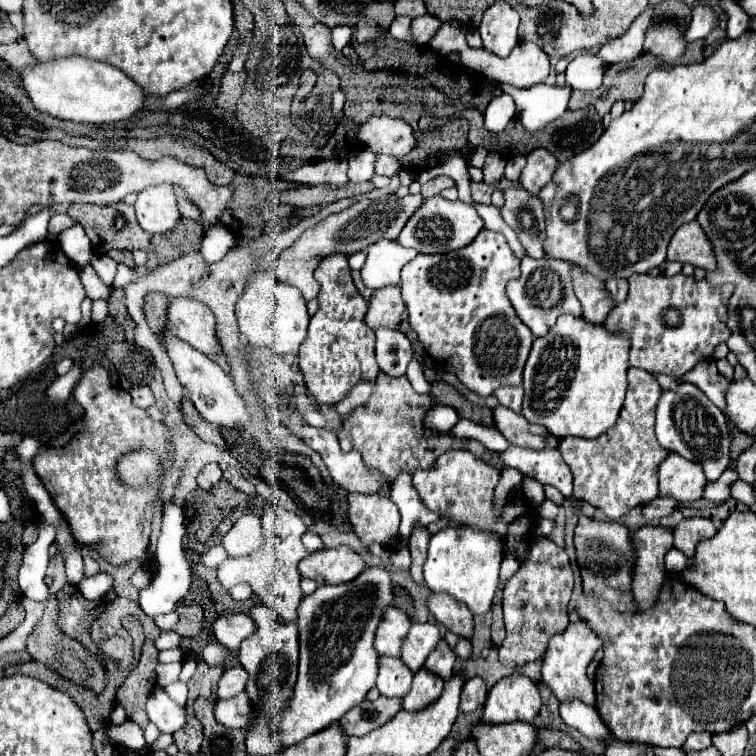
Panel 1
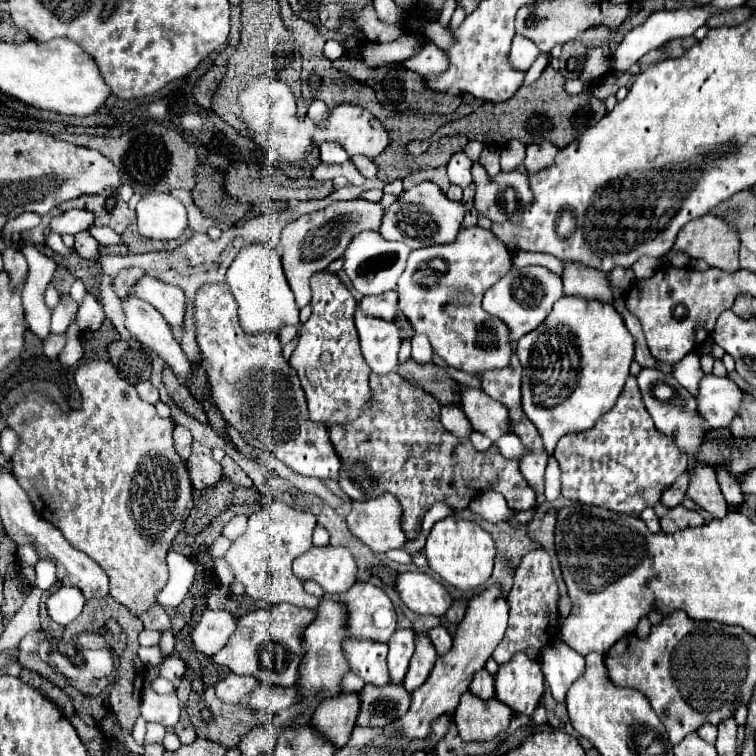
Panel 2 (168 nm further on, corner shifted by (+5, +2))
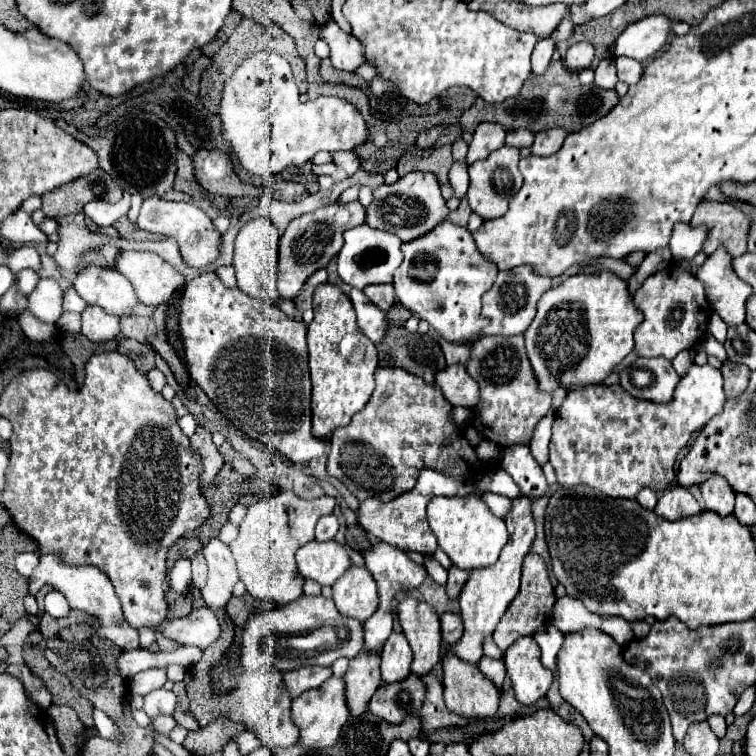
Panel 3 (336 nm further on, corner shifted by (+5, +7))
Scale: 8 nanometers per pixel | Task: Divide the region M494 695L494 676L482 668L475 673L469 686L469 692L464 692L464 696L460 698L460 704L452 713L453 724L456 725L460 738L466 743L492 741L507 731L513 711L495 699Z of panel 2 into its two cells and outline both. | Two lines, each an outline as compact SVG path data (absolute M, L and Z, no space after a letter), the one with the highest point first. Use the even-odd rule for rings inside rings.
M484 668L480 669L480 671L475 673L470 683L469 693L484 701L494 698L494 676L490 675L488 670L485 670Z
M464 692L460 704L452 713L453 724L466 743L484 743L507 731L512 713L507 705L495 698L484 701Z

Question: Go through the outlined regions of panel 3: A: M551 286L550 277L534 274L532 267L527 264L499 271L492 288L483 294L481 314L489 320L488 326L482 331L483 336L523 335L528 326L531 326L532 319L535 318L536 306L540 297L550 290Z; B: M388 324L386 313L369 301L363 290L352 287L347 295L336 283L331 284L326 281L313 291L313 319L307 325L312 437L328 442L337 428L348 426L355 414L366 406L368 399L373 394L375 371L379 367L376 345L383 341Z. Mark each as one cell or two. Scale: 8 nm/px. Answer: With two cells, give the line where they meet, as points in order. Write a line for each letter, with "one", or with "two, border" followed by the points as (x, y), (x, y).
A: one
B: two, border (349, 295), (349, 300), (355, 311), (357, 326), (375, 345)

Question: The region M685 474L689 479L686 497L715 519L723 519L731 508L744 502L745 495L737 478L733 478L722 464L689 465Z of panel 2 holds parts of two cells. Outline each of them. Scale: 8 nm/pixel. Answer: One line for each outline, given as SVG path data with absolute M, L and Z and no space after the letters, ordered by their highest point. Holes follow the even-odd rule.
M712 463L689 465L685 474L689 479L686 497L715 519L723 519L731 507L725 502Z
M712 463L712 466L714 472L716 472L716 477L720 484L720 489L722 490L725 502L727 502L728 506L731 508L741 506L744 502L745 495L743 495L743 492L740 490L737 478L733 478L732 474L729 474L728 470L725 470L725 467L722 466L722 464Z

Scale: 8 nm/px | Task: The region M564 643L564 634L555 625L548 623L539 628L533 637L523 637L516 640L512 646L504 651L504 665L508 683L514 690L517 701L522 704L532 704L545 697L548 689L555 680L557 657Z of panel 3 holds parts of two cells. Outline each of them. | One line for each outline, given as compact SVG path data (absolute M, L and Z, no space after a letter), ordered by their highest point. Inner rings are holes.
M548 623L539 628L533 636L541 649L541 662L544 667L555 673L557 670L557 657L564 643L564 634L555 625Z
M534 637L516 640L504 651L503 660L517 701L527 705L546 696L556 675L543 666L541 649Z

